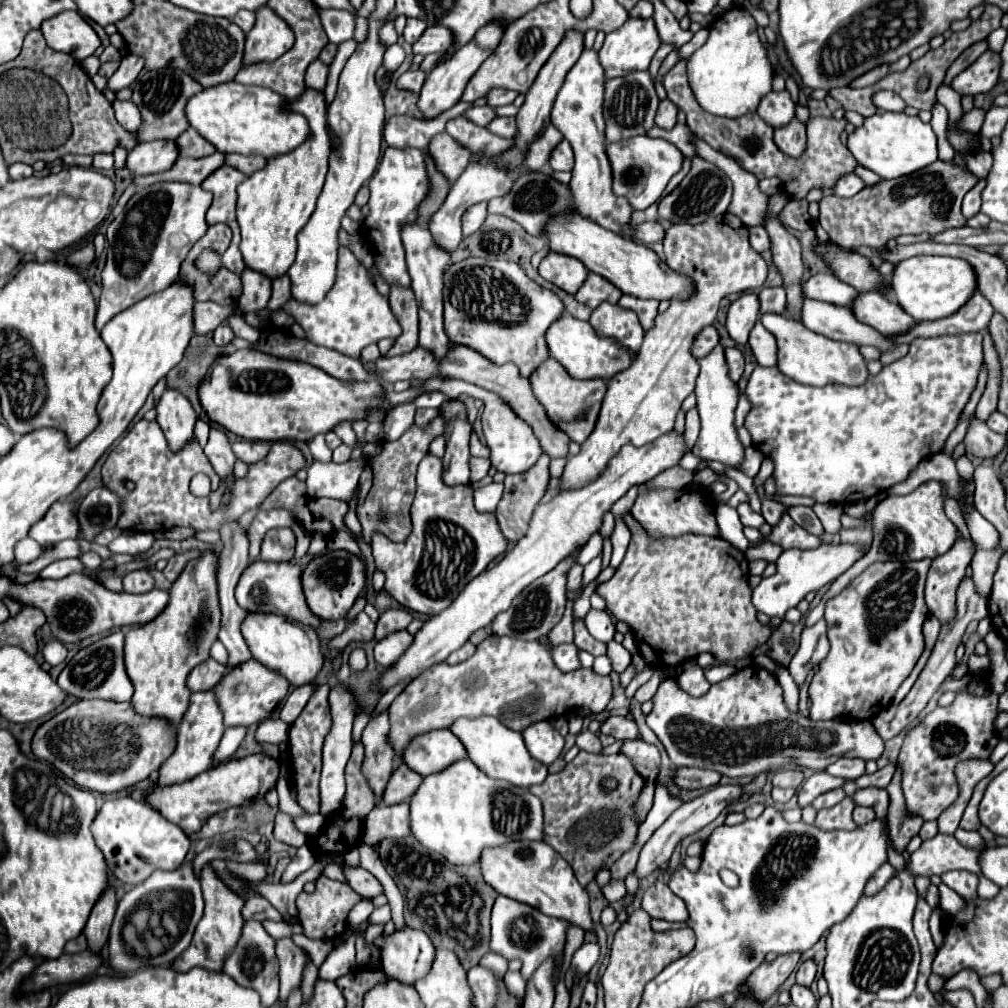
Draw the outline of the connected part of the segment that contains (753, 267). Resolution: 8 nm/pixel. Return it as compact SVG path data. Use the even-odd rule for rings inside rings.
M729 212L723 214L723 218L709 218L707 222L697 224L697 226L673 224L667 230L665 238L663 238L663 250L665 250L665 262L669 264L669 268L673 268L679 274L687 274L687 276L693 278L695 294L689 300L683 300L683 302L681 300L671 300L671 306L663 314L657 314L653 328L649 328L645 332L645 340L643 340L643 346L639 350L637 360L627 370L615 374L607 382L609 388L607 388L607 394L605 394L595 430L581 444L579 454L567 458L565 470L559 478L559 488L561 490L575 490L575 488L581 488L581 486L589 484L591 480L597 480L597 476L607 468L609 460L613 456L617 456L619 450L625 444L645 446L645 444L651 444L655 438L659 438L659 436L673 430L675 416L681 408L681 402L695 388L695 376L699 372L699 364L697 364L697 358L691 356L691 348L693 348L693 342L695 342L697 334L701 332L701 328L715 324L721 298L725 298L727 294L755 290L767 278L767 262L761 258L759 252L755 252L751 248L747 226L737 216L733 216Z

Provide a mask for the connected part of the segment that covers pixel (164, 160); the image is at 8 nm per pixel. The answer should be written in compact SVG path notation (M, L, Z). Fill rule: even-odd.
M171 140L141 142L129 154L125 168L133 174L159 174L173 166L177 160L177 146Z

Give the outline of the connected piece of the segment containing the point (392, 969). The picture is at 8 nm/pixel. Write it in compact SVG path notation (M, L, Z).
M407 926L383 942L377 938L375 944L381 950L381 968L387 976L411 986L431 970L431 960L435 960L437 952L425 932Z

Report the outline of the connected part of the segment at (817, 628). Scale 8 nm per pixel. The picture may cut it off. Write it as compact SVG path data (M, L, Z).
M819 620L811 628L805 626L801 634L801 646L789 664L789 674L793 676L797 686L805 682L807 674L823 660L823 656L827 656L827 652L829 652L829 640L825 620Z

